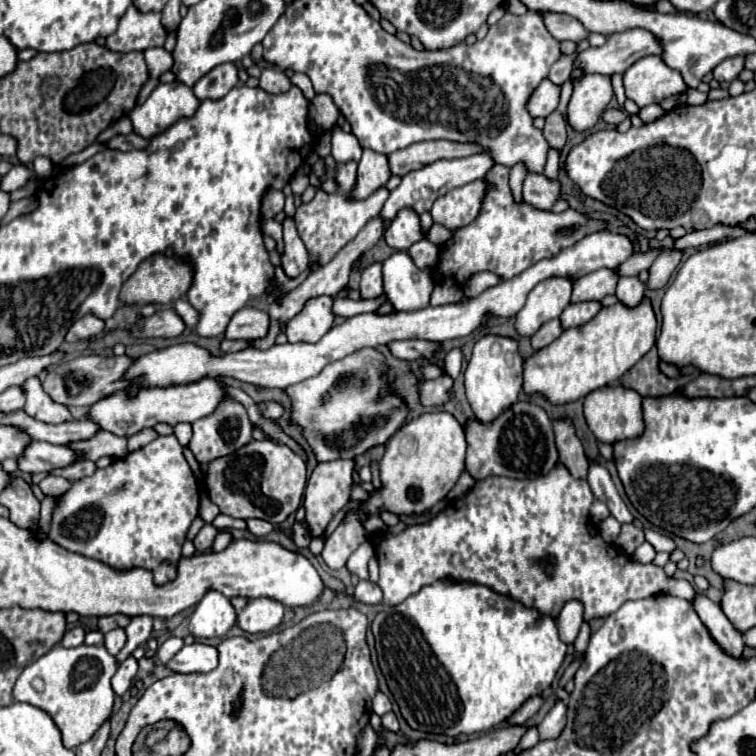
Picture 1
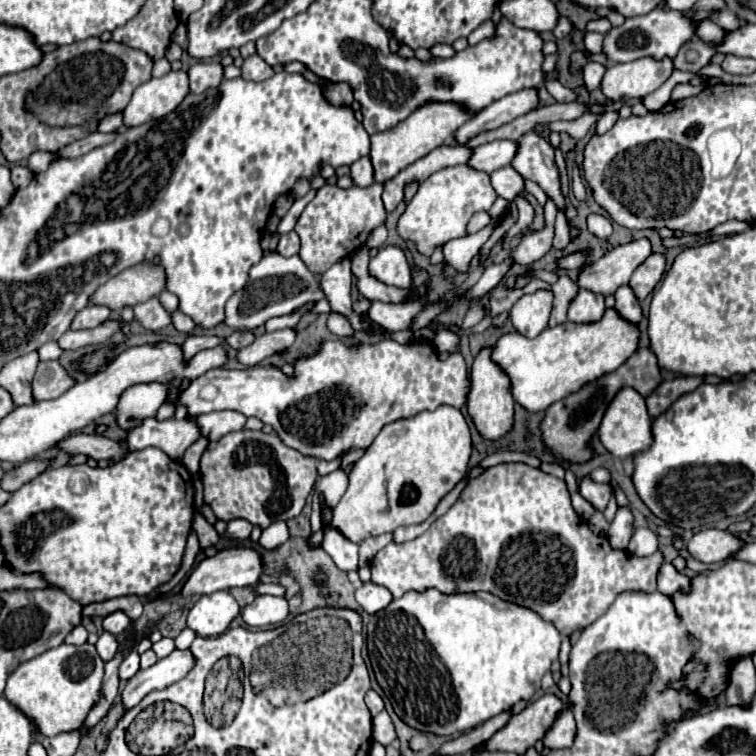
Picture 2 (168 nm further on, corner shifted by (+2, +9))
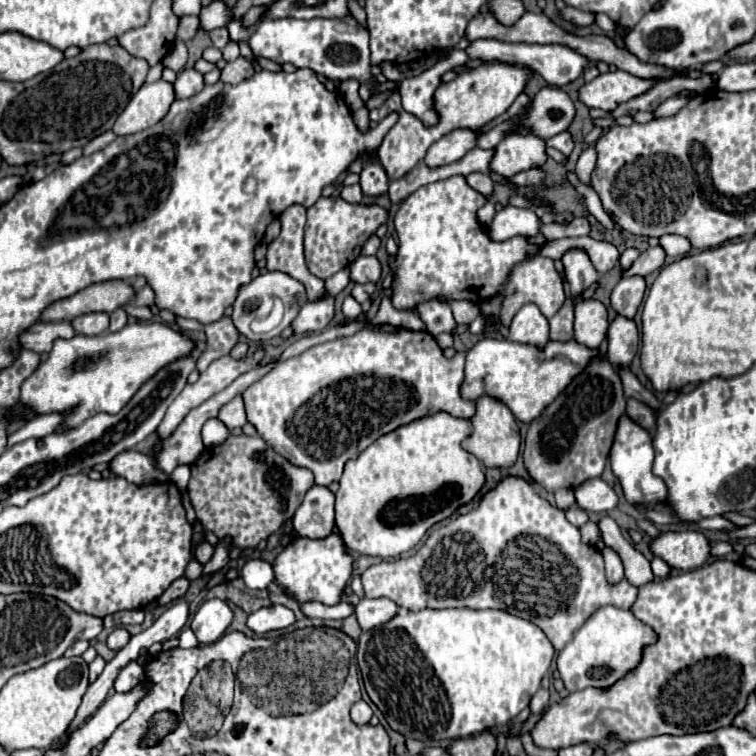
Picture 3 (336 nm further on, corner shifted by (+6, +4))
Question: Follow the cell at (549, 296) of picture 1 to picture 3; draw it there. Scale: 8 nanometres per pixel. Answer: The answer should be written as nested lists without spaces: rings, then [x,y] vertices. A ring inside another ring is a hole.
[[[533,303],[523,305],[519,309],[509,329],[509,339],[515,343],[527,343],[535,345],[537,349],[543,349],[549,341],[549,323],[545,315],[539,311],[539,307]]]

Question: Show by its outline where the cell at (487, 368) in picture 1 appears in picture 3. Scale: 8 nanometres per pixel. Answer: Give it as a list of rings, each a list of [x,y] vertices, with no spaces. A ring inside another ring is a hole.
[[[481,397],[477,401],[477,413],[471,419],[471,425],[473,425],[473,433],[469,439],[463,441],[463,445],[469,453],[473,453],[481,461],[481,465],[485,465],[487,469],[515,465],[521,447],[521,435],[513,413],[501,401],[491,397]]]

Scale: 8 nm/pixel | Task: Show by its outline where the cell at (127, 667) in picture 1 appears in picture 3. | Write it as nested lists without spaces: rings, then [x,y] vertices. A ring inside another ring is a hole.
[[[131,661],[121,669],[121,673],[117,673],[113,687],[117,693],[125,693],[133,689],[135,685],[139,685],[141,681],[143,681],[143,667],[137,661]]]

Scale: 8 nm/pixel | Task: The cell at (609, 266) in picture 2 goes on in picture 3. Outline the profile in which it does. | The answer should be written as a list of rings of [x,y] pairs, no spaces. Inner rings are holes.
[[[659,245],[657,247],[649,247],[645,253],[639,255],[639,259],[633,263],[633,267],[629,271],[625,271],[623,275],[641,275],[641,277],[645,277],[645,275],[661,269],[663,263],[665,263],[665,257],[667,255],[665,255],[665,251]]]

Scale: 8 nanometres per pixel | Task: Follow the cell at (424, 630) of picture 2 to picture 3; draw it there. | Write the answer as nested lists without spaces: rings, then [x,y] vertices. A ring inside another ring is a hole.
[[[499,609],[401,611],[389,623],[361,633],[357,641],[357,661],[369,699],[379,707],[393,731],[423,743],[451,741],[507,725],[519,711],[529,707],[553,655],[551,641],[537,625]]]

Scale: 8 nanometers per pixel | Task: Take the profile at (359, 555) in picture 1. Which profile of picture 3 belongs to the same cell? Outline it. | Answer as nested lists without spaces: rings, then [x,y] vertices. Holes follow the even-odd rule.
[[[311,487],[293,515],[293,529],[301,537],[327,537],[335,523],[335,495],[327,487]]]

